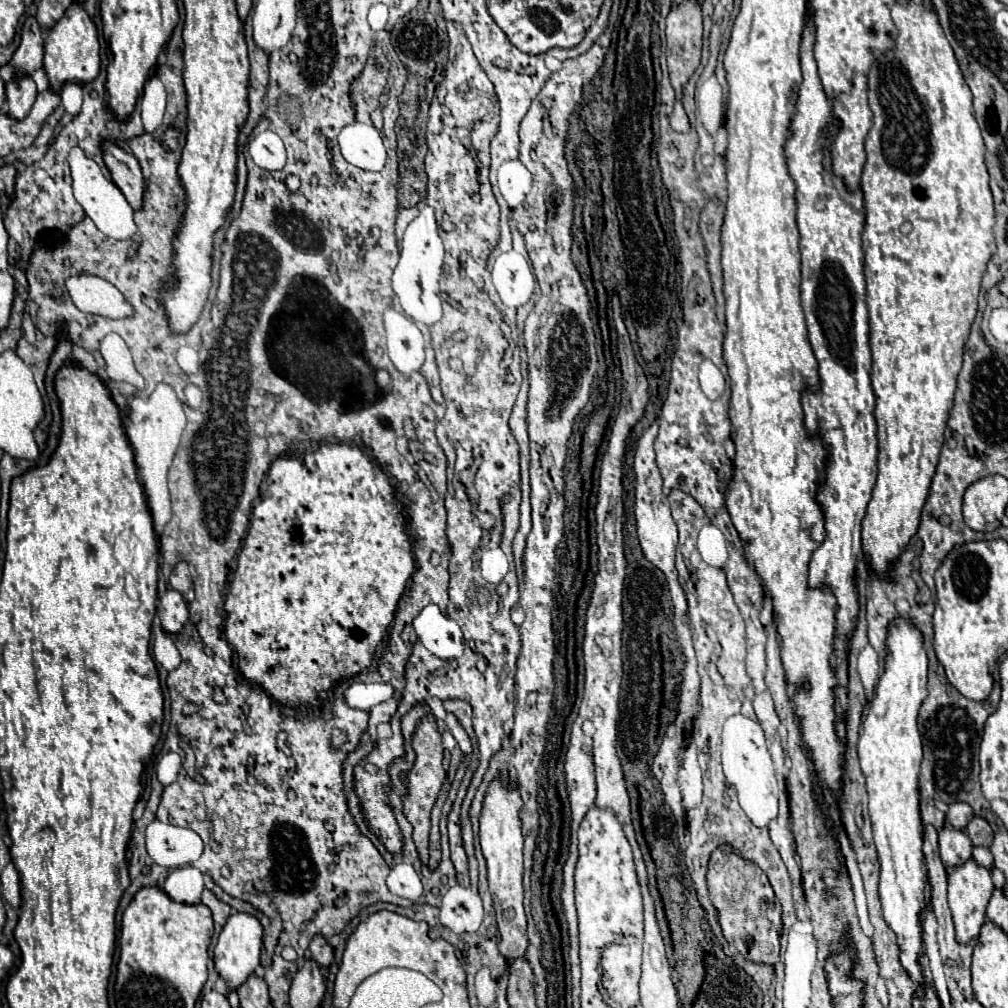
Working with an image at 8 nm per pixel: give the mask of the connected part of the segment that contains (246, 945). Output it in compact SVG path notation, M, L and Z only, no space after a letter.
M235 912L227 918L227 924L219 934L213 954L215 954L215 968L229 988L239 988L247 980L247 976L259 966L261 944L263 944L263 926L255 916L247 912Z

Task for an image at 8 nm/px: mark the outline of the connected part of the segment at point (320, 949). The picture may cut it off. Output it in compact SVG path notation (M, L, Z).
M317 934L317 936L311 940L309 952L311 952L311 958L313 958L319 966L329 966L331 960L333 960L333 948L329 946L329 942L325 940L323 934Z

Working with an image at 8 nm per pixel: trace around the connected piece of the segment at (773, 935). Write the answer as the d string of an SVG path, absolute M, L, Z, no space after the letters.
M719 844L709 858L707 890L711 904L717 910L717 920L725 940L729 944L735 944L737 952L747 960L755 964L775 966L779 962L781 950L779 940L783 932L783 910L781 902L775 898L767 874L751 860L745 860L741 854L733 852L729 844Z

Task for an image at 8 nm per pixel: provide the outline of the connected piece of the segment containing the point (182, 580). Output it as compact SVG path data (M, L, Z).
M179 562L169 578L169 586L175 588L177 592L181 592L183 596L187 596L193 588L193 576L191 576L191 568L187 562Z

